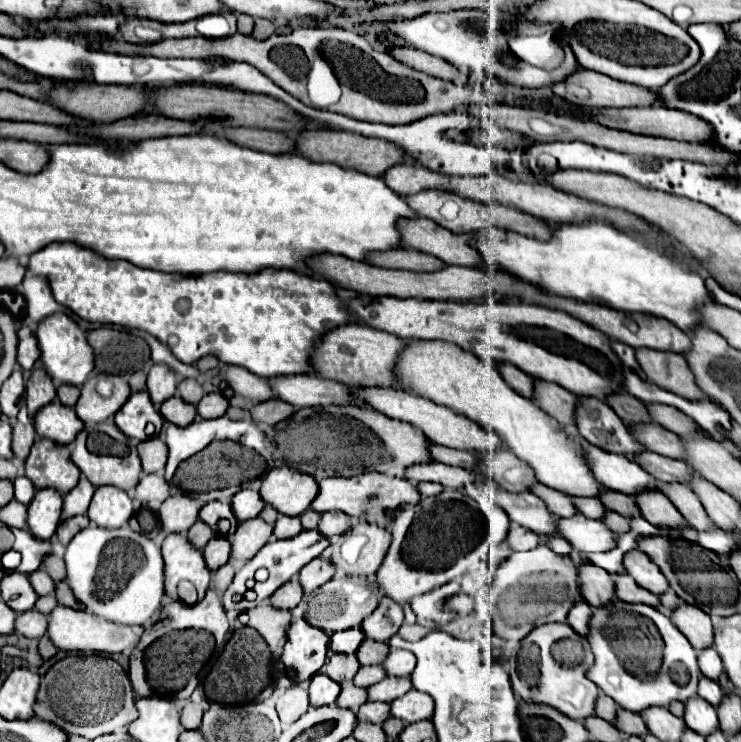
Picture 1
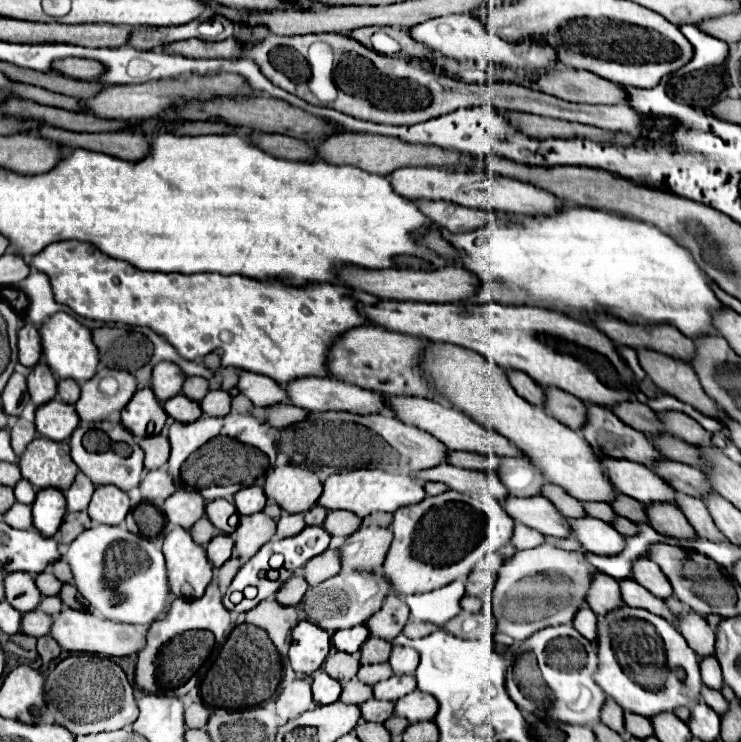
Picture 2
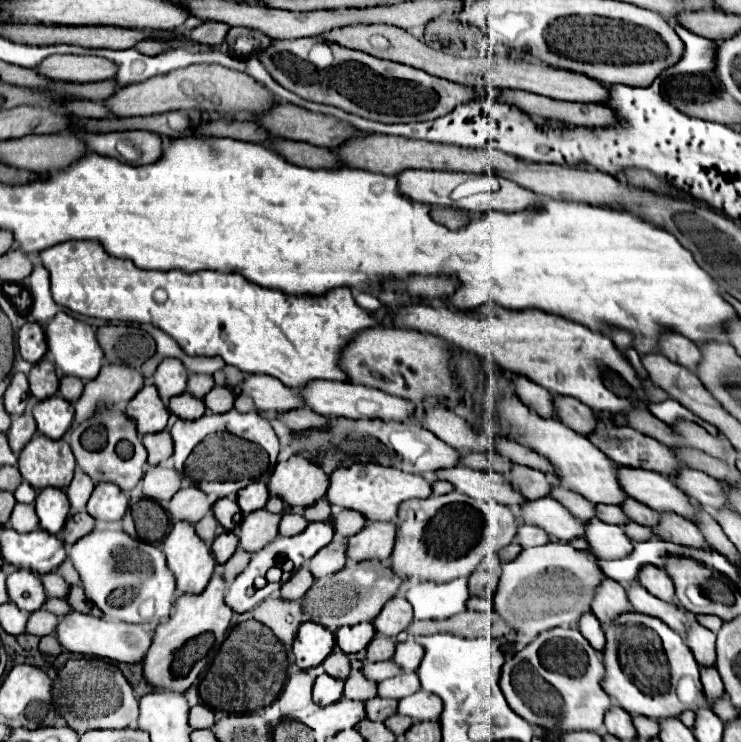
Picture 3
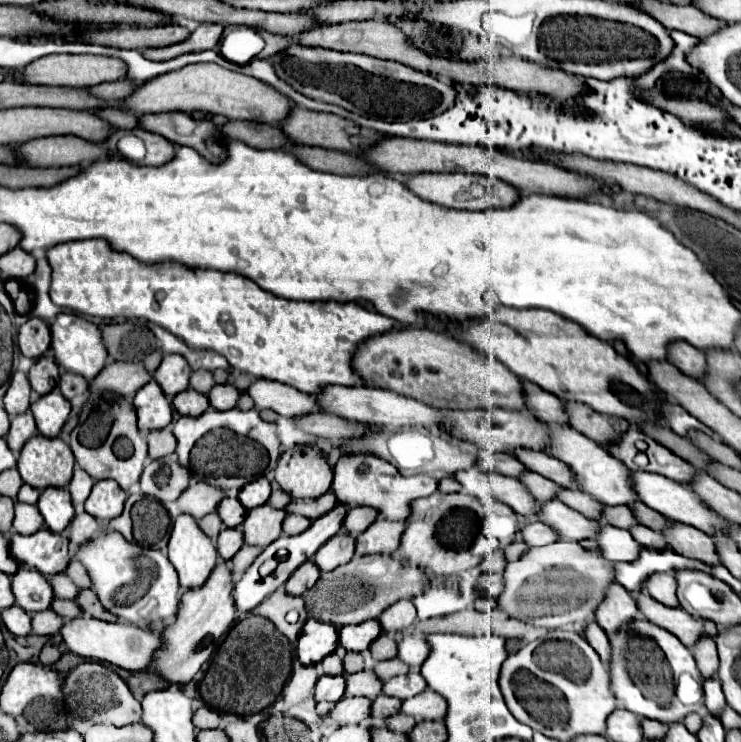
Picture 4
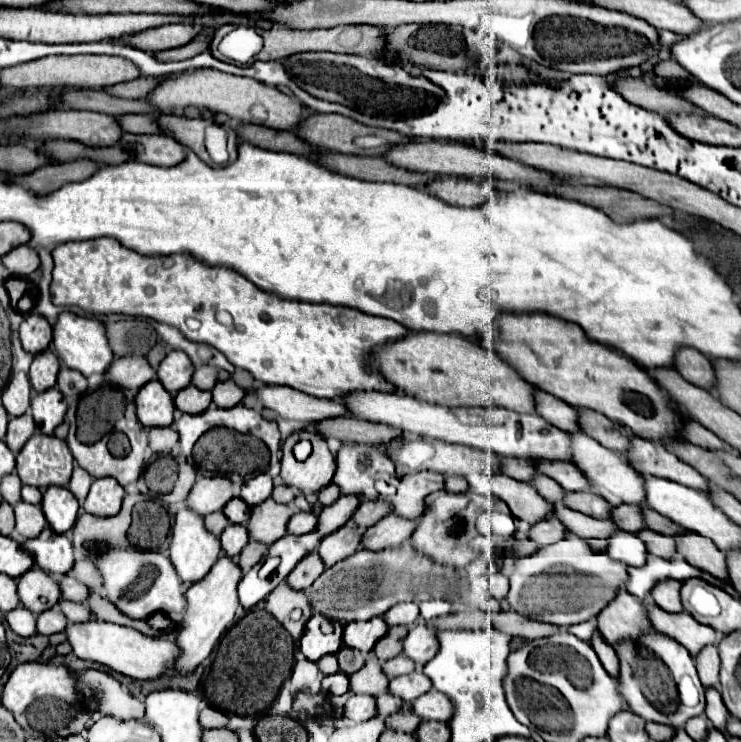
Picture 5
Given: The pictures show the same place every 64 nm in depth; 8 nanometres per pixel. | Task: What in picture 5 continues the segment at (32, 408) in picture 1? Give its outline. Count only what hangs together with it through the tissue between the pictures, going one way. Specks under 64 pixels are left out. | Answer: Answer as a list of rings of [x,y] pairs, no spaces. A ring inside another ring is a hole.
[[[44,350],[42,354],[36,354],[34,362],[30,366],[30,372],[28,372],[32,388],[36,392],[44,392],[44,390],[52,388],[56,384],[58,368],[60,368],[60,362],[52,354],[52,350]]]

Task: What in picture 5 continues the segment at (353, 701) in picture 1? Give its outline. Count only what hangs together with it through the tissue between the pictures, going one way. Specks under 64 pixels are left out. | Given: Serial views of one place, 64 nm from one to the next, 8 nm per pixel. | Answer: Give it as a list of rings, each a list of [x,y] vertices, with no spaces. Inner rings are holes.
[[[368,660],[362,670],[350,676],[350,692],[352,694],[368,694],[368,696],[380,696],[386,690],[378,688],[388,688],[388,678],[380,670],[378,660]]]

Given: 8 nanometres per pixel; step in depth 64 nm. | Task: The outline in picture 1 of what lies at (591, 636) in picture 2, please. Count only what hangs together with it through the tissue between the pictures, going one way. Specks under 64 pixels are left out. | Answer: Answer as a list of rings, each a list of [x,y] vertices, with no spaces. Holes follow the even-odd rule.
[[[578,600],[574,608],[568,612],[568,624],[582,636],[588,634],[588,620],[590,620],[590,606],[584,600]]]

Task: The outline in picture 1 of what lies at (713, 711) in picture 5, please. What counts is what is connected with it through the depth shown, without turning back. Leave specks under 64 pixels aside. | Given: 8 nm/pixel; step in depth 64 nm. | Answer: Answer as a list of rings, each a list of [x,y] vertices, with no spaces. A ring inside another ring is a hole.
[[[714,646],[698,650],[698,664],[700,664],[702,674],[710,676],[712,680],[718,680],[718,676],[722,674],[722,660]]]

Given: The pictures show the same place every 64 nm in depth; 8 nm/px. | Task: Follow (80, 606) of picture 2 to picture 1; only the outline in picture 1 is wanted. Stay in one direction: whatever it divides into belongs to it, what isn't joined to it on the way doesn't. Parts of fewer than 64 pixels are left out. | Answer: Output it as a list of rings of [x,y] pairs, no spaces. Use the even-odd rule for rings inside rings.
[[[64,580],[56,584],[54,594],[56,594],[56,600],[58,600],[58,604],[60,604],[60,606],[72,606],[72,608],[80,608],[80,602],[74,598],[74,594],[70,592],[70,588],[68,588],[68,584],[66,584]]]

